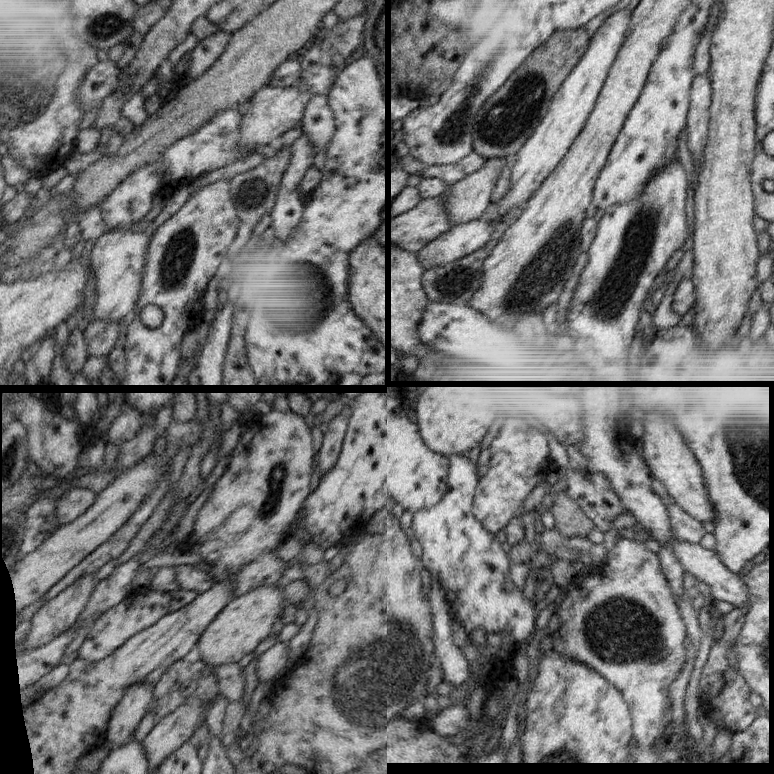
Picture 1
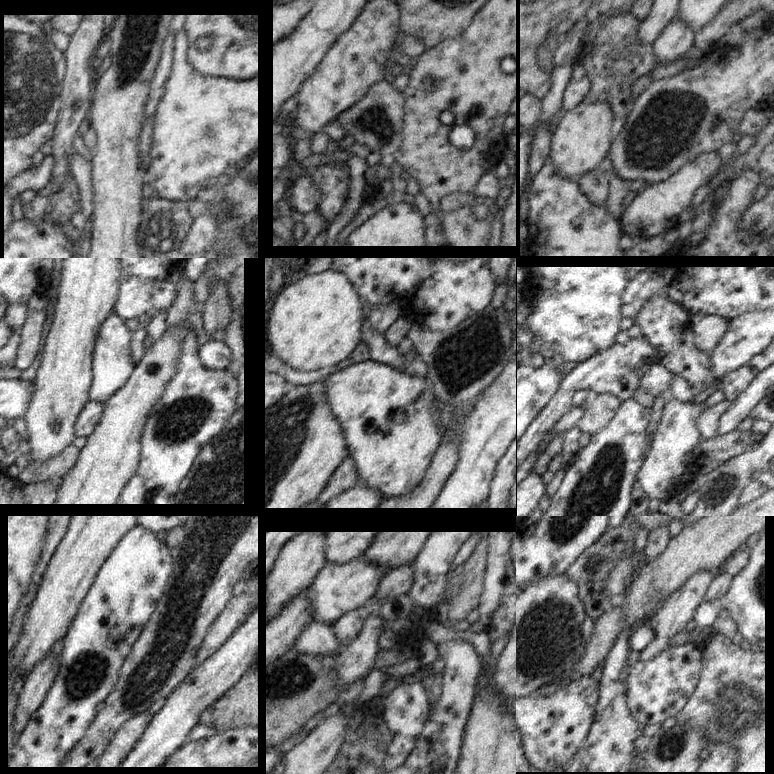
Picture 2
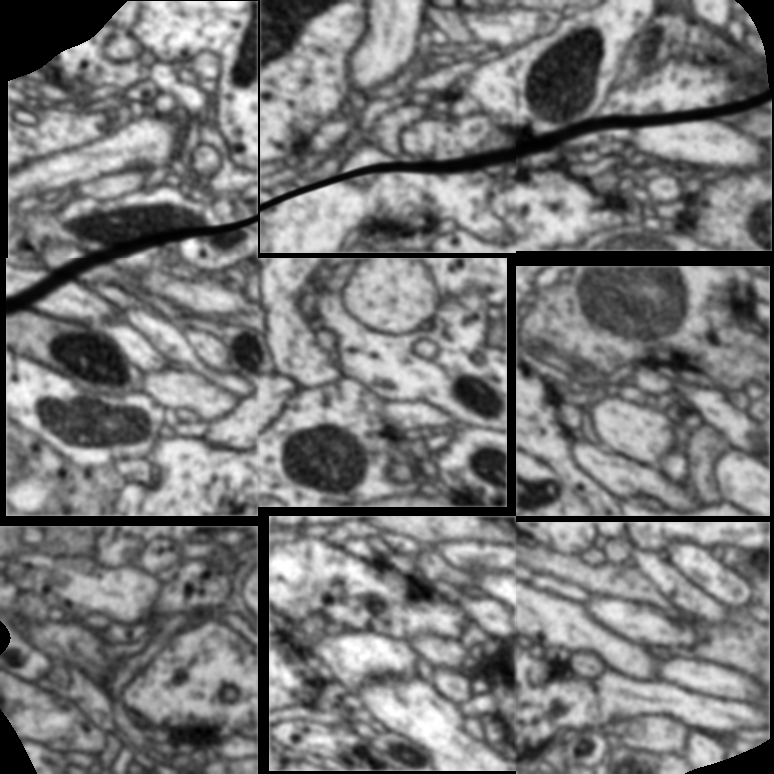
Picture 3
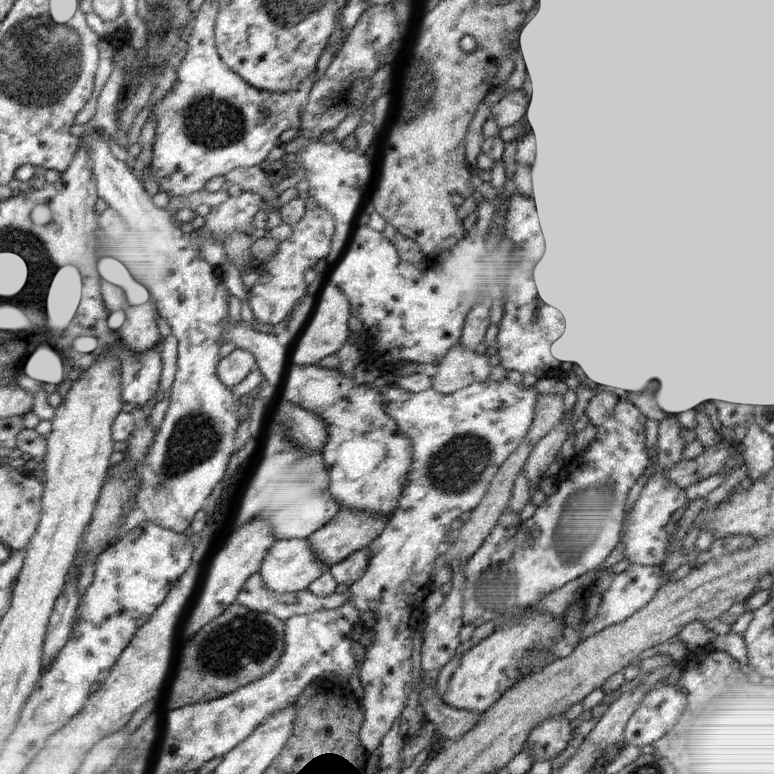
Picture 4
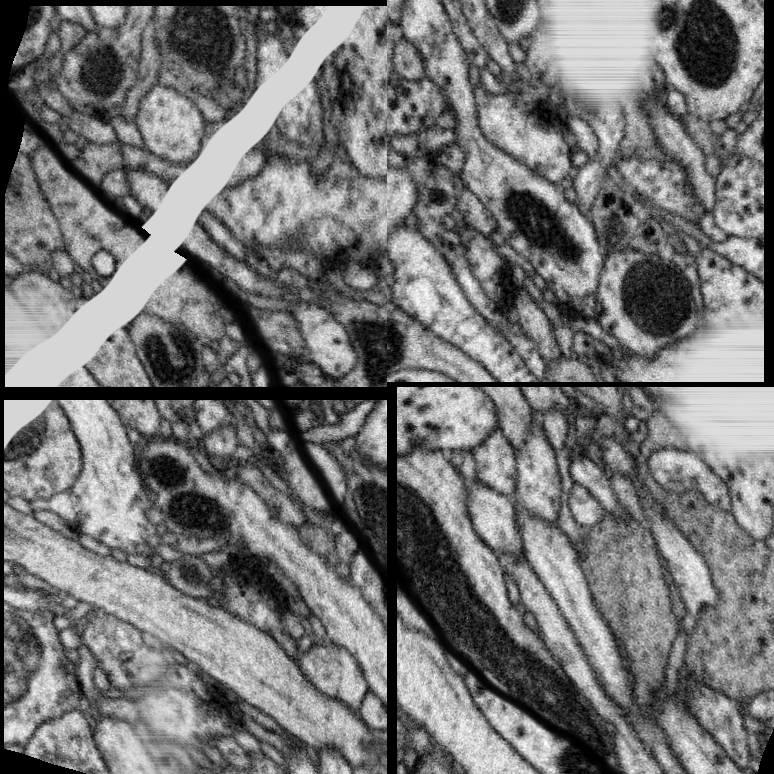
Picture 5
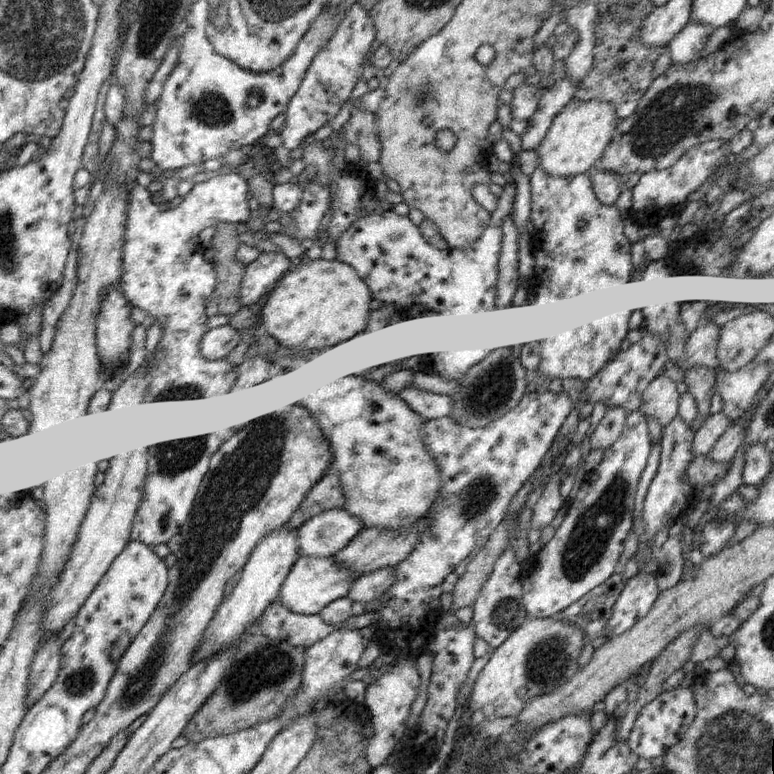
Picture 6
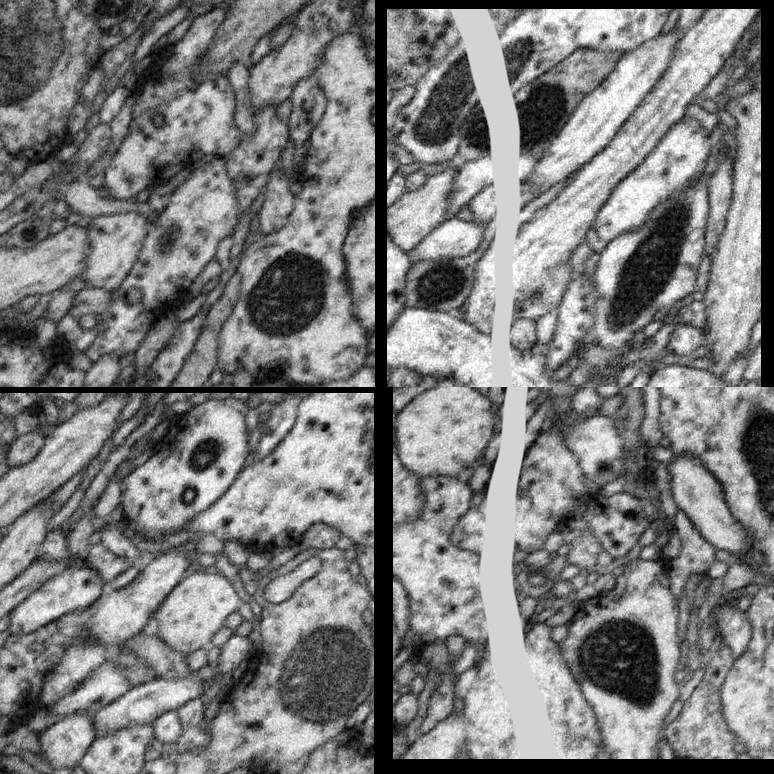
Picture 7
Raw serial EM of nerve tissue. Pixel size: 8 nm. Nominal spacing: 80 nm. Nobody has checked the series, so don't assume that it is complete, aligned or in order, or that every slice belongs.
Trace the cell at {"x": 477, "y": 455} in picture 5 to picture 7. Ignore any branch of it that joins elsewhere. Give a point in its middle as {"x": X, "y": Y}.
{"x": 453, "y": 237}

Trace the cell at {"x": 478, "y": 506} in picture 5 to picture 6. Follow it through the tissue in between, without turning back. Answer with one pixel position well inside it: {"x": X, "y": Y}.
{"x": 268, "y": 566}

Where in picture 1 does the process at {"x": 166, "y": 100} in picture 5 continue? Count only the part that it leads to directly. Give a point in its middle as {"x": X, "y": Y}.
{"x": 240, "y": 625}

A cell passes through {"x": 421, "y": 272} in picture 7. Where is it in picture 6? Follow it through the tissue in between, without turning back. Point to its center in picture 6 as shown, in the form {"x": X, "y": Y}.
{"x": 328, "y": 495}

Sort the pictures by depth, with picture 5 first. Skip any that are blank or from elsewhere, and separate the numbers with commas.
5, 2, 6, 4, 1, 7, 3

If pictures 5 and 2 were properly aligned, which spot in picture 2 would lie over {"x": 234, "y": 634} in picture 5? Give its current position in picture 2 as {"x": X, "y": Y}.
{"x": 110, "y": 261}

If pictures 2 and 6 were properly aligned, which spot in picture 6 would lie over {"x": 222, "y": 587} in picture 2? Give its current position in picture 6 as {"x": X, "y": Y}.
{"x": 209, "y": 596}

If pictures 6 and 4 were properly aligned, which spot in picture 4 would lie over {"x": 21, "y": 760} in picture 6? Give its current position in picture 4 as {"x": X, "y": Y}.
{"x": 26, "y": 734}

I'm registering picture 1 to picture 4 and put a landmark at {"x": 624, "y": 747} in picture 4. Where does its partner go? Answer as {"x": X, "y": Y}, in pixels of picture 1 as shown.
{"x": 119, "y": 58}

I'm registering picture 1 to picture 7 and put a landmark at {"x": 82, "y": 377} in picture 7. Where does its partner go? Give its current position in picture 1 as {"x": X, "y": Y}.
{"x": 130, "y": 423}

